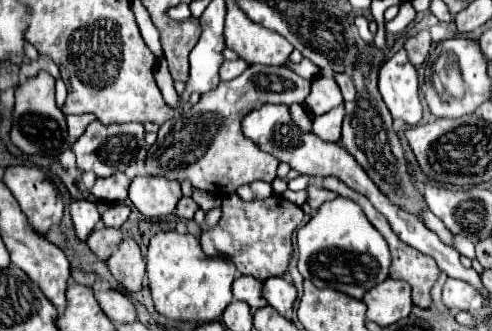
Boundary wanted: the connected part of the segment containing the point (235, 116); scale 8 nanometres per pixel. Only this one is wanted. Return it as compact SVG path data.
M262 64L248 66L238 78L218 84L210 94L202 94L196 106L184 108L184 112L160 126L158 140L146 156L146 174L164 176L176 182L190 180L194 188L218 198L230 196L236 188L256 180L272 182L280 164L278 158L262 152L254 142L244 138L240 122L262 104L304 104L308 92L310 80L300 78L288 68Z

